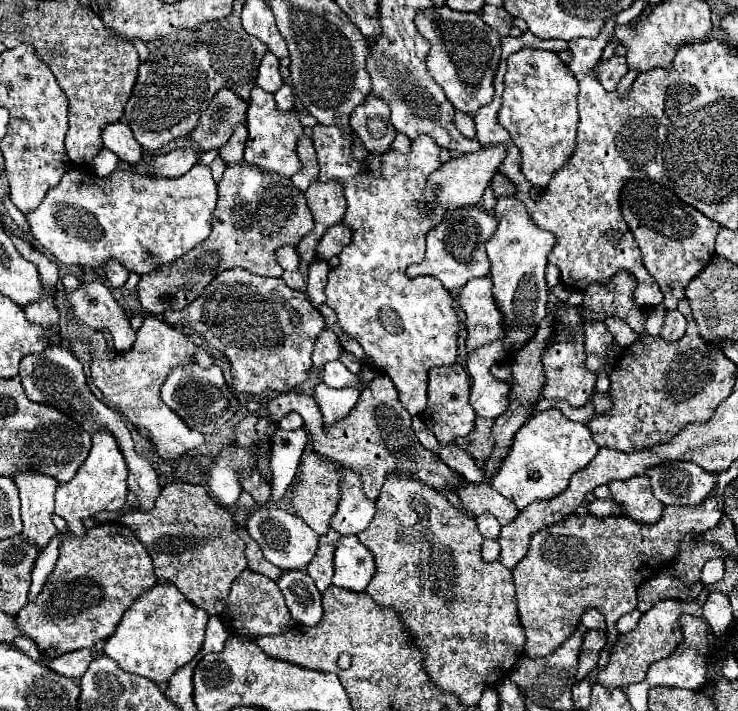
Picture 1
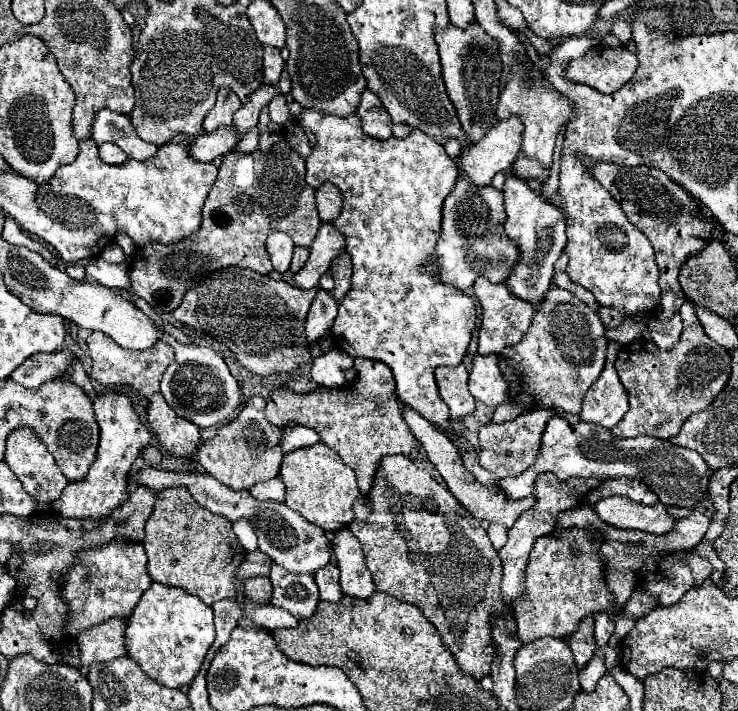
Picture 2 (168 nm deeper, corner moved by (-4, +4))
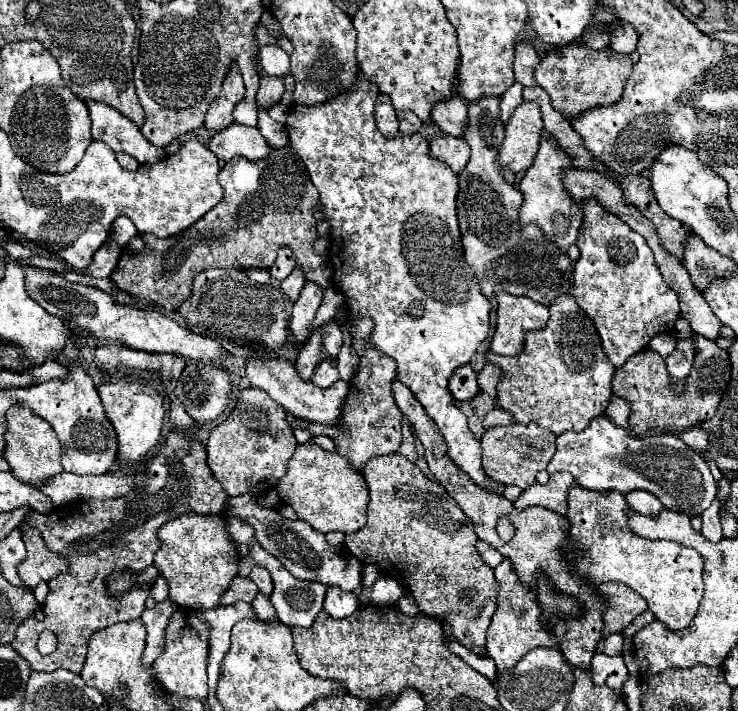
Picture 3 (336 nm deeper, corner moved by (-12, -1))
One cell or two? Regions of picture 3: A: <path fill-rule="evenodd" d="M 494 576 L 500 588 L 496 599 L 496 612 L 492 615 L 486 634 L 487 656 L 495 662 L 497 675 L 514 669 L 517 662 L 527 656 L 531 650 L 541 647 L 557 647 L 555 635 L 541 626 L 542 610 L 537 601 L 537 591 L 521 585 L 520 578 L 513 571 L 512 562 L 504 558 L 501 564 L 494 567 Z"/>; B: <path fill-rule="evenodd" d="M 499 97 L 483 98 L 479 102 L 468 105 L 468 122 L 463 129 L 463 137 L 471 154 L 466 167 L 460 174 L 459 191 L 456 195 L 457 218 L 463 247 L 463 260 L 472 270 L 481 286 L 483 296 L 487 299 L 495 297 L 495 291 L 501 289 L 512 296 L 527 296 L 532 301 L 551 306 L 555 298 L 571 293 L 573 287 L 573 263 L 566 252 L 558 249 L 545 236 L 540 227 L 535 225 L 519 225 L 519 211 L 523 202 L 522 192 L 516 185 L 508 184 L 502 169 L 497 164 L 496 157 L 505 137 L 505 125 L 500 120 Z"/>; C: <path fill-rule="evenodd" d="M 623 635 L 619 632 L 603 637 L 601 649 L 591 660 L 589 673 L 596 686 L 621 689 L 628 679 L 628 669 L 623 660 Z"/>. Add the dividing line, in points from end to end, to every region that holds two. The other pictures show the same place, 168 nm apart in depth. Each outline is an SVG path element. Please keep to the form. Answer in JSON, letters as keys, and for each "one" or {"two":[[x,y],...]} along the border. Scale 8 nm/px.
{"A":"one","B":"one","C":{"two":[[600,649],[608,655],[622,655]]}}

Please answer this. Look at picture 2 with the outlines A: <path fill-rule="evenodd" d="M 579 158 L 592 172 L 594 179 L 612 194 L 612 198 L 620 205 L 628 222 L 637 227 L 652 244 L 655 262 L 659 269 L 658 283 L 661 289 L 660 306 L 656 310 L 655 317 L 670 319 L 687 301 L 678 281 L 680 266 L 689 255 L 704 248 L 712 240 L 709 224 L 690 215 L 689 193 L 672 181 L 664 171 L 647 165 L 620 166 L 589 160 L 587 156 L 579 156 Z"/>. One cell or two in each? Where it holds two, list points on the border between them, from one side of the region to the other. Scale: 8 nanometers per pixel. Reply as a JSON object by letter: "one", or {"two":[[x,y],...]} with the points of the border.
{"A":"one"}

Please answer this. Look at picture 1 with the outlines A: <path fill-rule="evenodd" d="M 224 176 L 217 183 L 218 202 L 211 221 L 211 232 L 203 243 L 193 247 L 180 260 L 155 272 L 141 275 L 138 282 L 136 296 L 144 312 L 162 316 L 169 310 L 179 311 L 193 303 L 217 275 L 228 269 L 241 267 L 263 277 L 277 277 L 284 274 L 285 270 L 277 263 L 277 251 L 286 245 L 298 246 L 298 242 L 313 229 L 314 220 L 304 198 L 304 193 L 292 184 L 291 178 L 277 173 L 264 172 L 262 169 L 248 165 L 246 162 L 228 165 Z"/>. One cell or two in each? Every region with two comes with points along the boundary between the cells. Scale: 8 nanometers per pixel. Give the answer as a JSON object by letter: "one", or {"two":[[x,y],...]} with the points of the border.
{"A":"one"}

